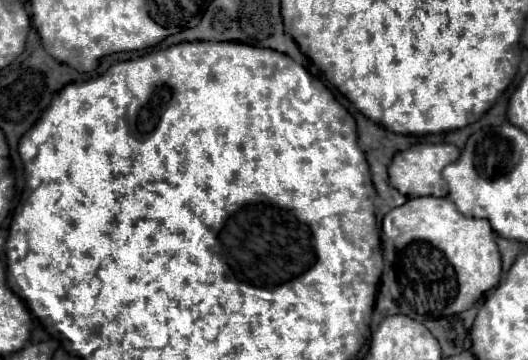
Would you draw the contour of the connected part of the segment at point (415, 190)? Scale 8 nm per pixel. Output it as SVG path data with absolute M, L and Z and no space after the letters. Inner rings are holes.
M451 143L413 145L413 147L409 147L393 157L393 163L389 165L389 185L395 187L405 197L423 197L423 195L447 197L449 189L441 177L441 171L443 171L443 167L453 163L457 157L459 157L459 149Z

